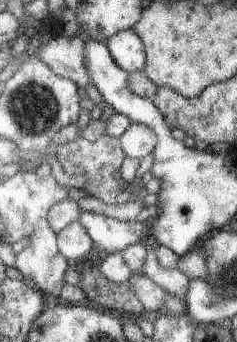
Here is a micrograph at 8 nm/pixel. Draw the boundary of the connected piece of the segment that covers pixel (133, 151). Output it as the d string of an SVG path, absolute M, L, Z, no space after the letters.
M131 123L119 136L120 147L125 157L139 160L151 153L156 139L152 129L139 123Z

